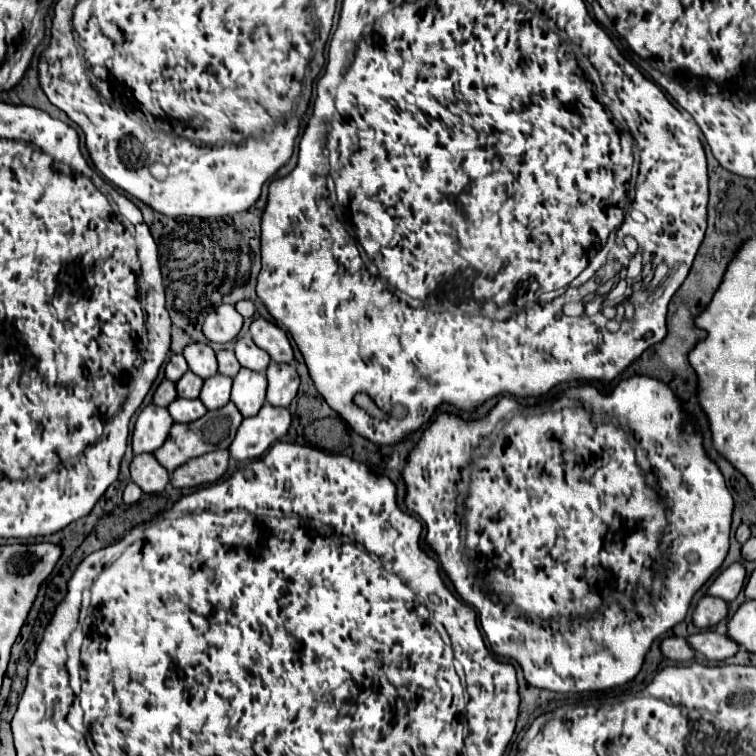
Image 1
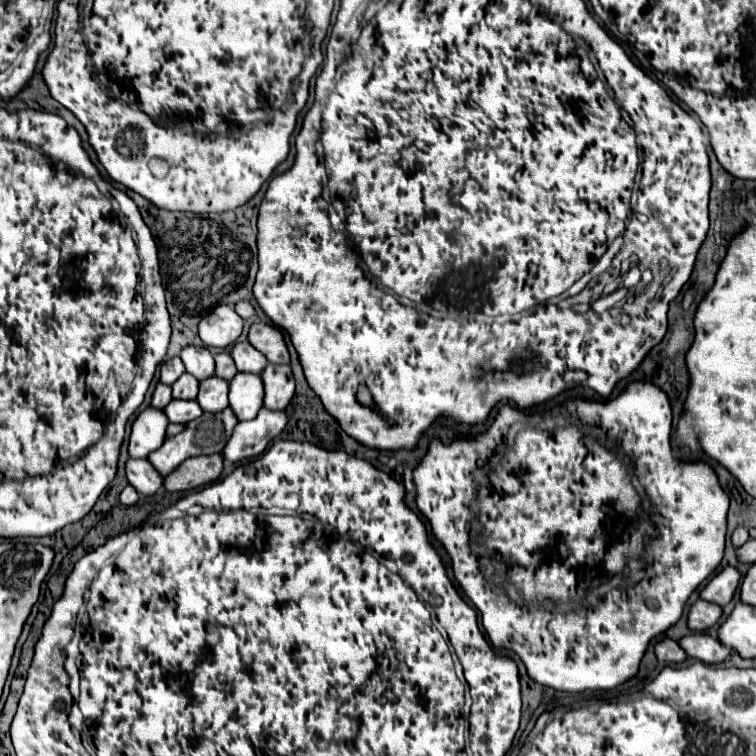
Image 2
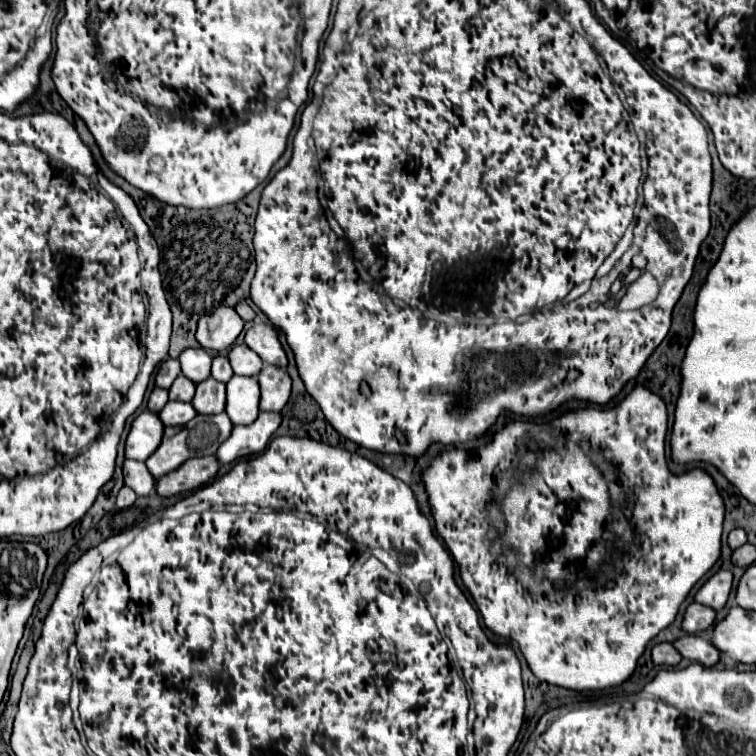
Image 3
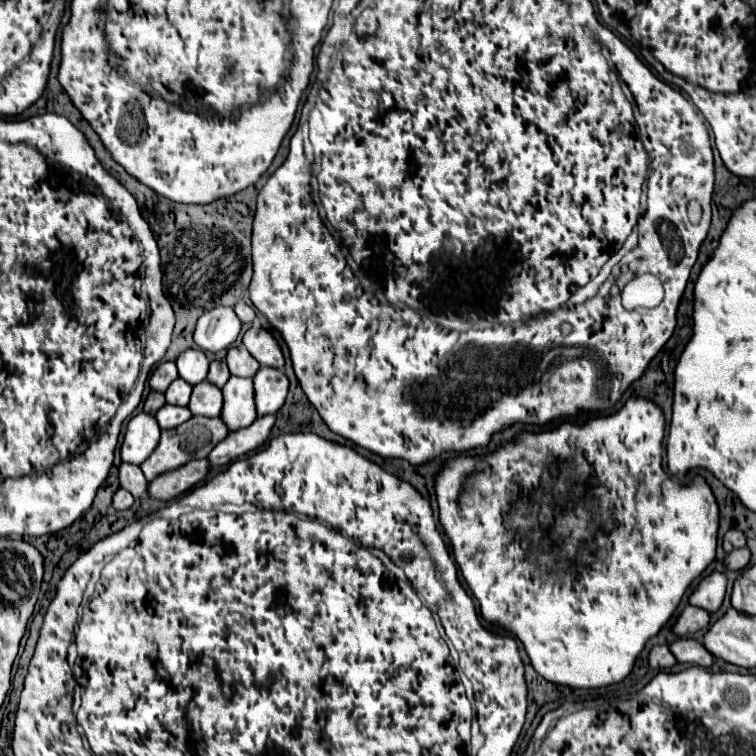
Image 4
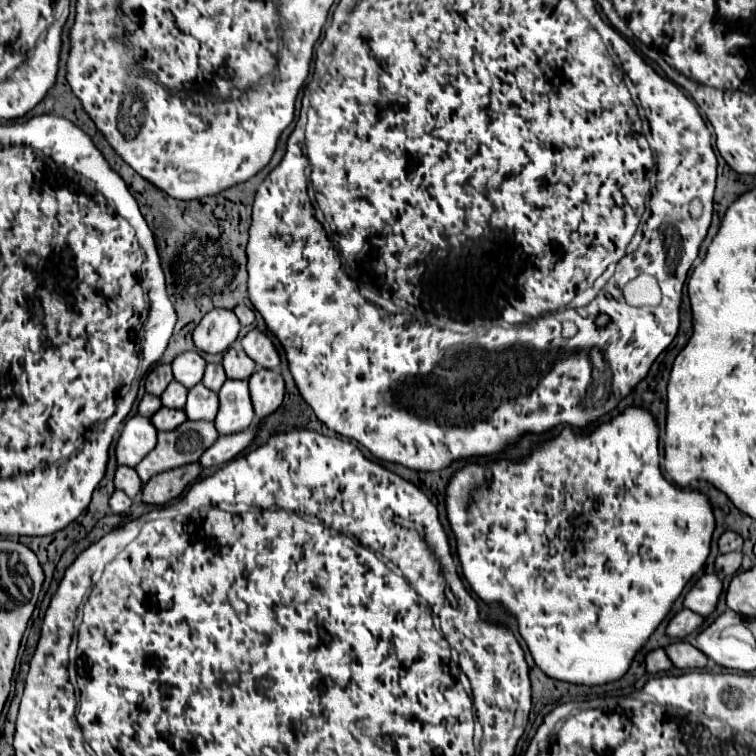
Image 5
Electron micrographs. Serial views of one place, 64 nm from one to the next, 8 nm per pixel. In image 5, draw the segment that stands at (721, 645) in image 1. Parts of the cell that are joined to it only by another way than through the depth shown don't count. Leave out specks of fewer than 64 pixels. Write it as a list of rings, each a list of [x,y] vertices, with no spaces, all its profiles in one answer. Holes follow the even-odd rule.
[[[672,642],[664,648],[676,668],[706,668],[708,656],[690,642]]]

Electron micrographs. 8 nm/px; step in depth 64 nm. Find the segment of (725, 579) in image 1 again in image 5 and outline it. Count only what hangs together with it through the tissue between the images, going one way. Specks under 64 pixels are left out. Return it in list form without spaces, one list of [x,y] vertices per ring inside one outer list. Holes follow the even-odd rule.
[[[704,574],[686,594],[684,606],[696,610],[702,616],[708,616],[716,610],[720,594],[722,594],[722,580],[716,574]]]

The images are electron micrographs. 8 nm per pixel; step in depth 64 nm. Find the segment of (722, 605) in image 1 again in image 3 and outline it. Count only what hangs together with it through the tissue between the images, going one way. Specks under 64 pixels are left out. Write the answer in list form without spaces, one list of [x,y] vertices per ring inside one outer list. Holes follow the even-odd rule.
[[[692,602],[692,604],[686,608],[682,626],[684,626],[684,630],[686,630],[688,634],[696,634],[696,632],[702,632],[702,630],[706,630],[708,626],[712,626],[714,620],[716,620],[716,612],[714,612],[710,606]]]

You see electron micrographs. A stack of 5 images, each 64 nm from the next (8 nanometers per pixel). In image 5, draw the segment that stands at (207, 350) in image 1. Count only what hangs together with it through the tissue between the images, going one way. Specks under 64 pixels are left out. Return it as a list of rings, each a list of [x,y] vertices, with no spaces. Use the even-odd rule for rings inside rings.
[[[182,352],[172,362],[174,380],[184,384],[186,388],[192,388],[204,376],[204,366],[206,366],[206,360],[198,352]]]

